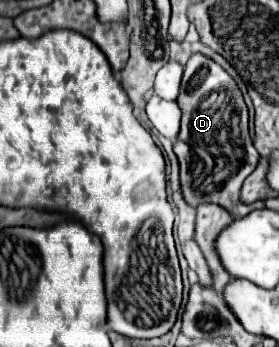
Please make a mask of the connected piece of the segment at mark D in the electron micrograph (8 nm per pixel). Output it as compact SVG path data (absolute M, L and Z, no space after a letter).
M194 54L184 68L182 86L180 86L180 94L178 94L178 106L182 110L182 128L180 128L178 140L174 142L174 154L178 156L178 164L180 164L182 196L184 196L186 204L190 204L192 208L198 208L200 204L216 204L216 206L222 206L224 210L228 210L234 220L240 220L256 208L256 204L240 204L238 192L240 192L240 186L246 180L246 176L250 176L254 172L254 168L260 160L260 154L252 144L252 138L246 130L246 122L236 120L242 116L236 116L236 112L232 112L232 116L230 116L230 112L222 112L220 104L244 104L236 82L218 64L214 64L212 60L208 60L202 54Z

